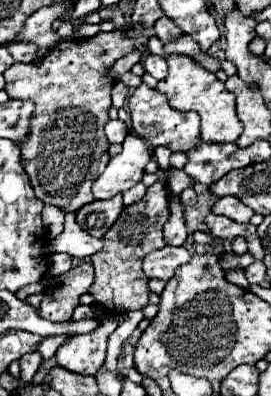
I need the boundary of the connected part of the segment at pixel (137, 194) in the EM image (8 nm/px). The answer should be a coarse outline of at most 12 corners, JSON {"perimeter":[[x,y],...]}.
{"perimeter":[[135,184],[123,194],[125,206],[131,206],[145,196],[145,184]]}

